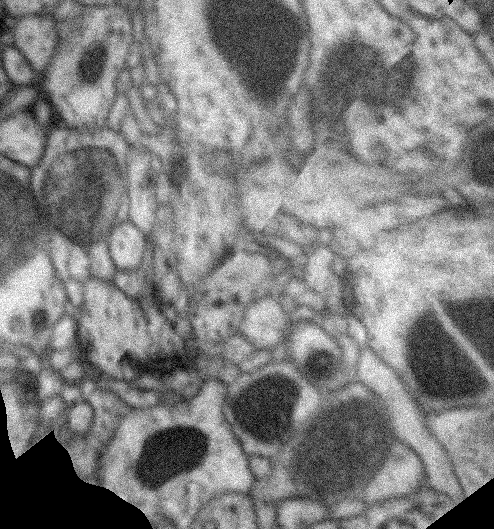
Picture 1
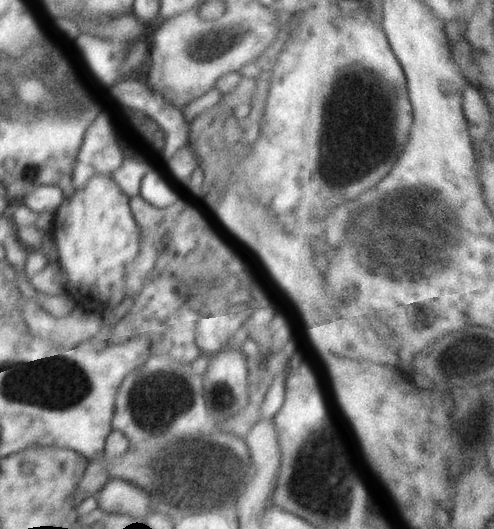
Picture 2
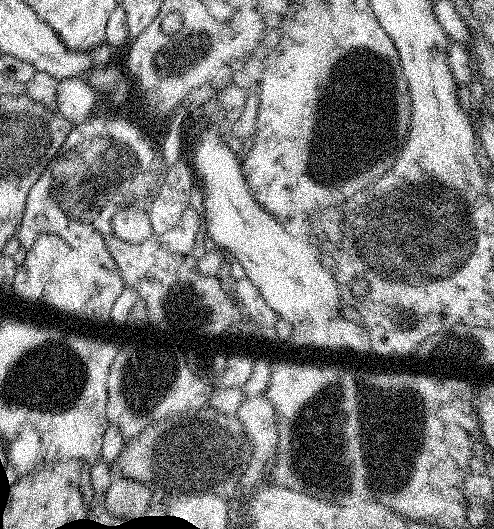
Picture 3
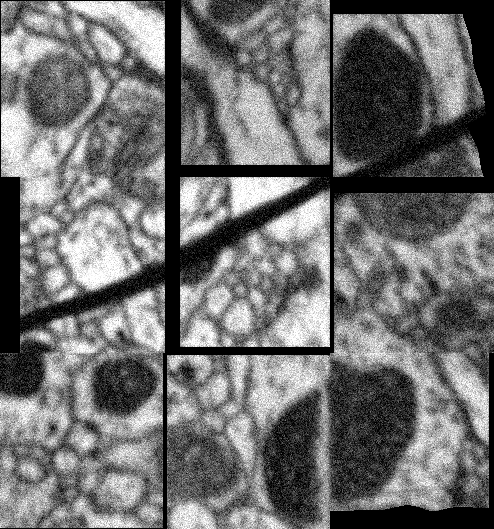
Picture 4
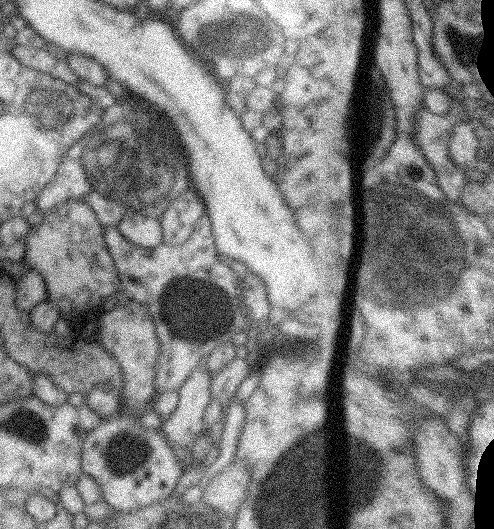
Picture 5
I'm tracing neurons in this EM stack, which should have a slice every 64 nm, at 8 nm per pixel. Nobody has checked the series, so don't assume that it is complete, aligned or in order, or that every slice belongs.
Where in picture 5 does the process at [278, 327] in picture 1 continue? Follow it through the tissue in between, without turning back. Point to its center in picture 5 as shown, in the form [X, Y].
[193, 290]

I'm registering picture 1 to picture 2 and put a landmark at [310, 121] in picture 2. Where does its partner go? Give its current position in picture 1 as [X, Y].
[209, 58]

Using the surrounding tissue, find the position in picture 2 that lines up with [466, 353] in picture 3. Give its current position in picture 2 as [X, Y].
[482, 358]

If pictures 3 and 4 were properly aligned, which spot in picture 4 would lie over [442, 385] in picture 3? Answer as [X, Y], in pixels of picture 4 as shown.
[423, 376]

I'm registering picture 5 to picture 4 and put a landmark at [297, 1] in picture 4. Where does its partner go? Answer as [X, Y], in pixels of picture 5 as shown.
[292, 63]

